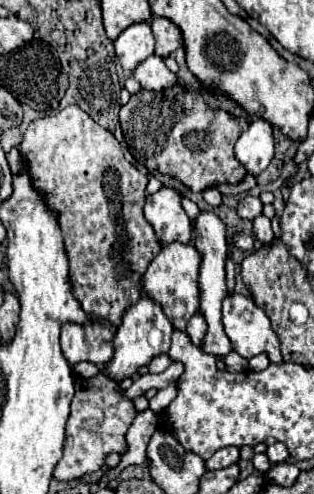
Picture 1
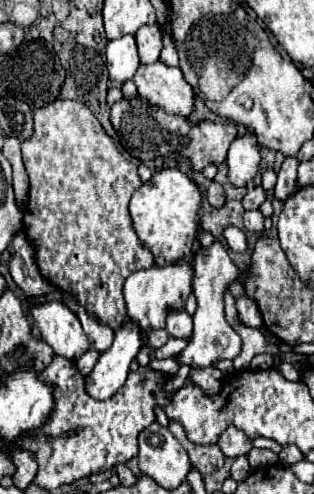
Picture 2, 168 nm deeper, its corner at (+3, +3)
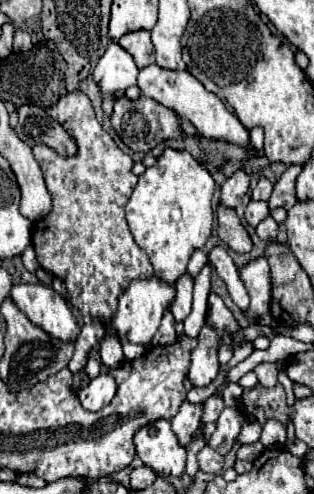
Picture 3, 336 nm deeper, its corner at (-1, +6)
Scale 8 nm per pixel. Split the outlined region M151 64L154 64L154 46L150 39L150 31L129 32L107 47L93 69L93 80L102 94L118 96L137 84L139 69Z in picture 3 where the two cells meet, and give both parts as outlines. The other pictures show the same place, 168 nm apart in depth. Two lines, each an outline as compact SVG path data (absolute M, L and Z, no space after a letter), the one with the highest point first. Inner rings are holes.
M150 31L129 32L116 42L132 56L137 68L146 68L154 64L154 46L150 39Z
M114 41L93 69L93 80L102 94L118 96L137 84L138 72L132 56Z

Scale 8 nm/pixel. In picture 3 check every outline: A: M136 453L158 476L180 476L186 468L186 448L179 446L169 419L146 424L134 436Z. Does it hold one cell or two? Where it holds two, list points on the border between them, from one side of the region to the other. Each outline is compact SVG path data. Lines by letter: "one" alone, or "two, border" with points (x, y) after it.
A: one

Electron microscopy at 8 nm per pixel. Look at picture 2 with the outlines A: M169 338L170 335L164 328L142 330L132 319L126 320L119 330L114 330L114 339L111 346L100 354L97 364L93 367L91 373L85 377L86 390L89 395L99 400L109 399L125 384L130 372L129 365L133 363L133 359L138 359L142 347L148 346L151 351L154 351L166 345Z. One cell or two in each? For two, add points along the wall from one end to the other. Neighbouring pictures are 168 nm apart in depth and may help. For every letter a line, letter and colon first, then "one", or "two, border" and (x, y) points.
A: one

